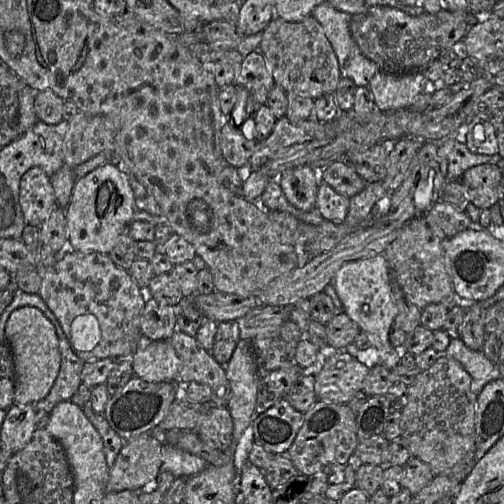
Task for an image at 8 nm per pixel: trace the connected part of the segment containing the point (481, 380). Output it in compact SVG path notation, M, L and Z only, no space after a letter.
M460 337L450 340L444 354L457 360L469 373L472 379L472 390L478 396L484 386L496 379L501 378L497 365L491 362L483 353L470 349Z

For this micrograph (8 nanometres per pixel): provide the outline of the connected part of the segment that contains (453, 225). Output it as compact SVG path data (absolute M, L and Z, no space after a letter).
M443 201L434 204L423 217L429 228L440 239L449 239L473 227L473 222L465 211Z

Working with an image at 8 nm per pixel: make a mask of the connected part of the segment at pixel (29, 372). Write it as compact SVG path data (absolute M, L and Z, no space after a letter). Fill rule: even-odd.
M19 307L6 323L5 342L13 355L16 377L14 404L35 405L49 394L59 374L61 355L55 327L38 308Z

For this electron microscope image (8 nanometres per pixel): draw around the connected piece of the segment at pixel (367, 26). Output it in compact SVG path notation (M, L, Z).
M373 6L367 7L365 11L359 14L352 15L350 32L361 53L373 61L379 70L390 74L421 71L432 61L438 59L443 51L464 39L470 26L476 23L468 13L469 12L452 12L443 8L435 14L424 12L418 16L411 16L397 8Z

